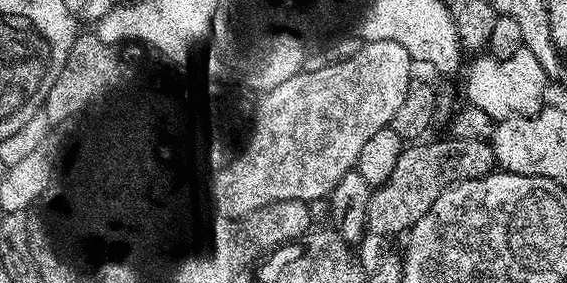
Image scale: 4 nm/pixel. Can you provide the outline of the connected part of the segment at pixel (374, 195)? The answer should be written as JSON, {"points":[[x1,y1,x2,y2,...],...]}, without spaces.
{"points":[[446,136,438,142,429,141,406,145,399,156,399,164,395,164,395,172,391,172,387,181,370,193,367,210,370,235,404,235,416,222,423,220,427,212,431,212,431,204,435,204,435,200,439,200,447,188,457,182,481,178,494,169,493,148,484,138,467,140]]}

